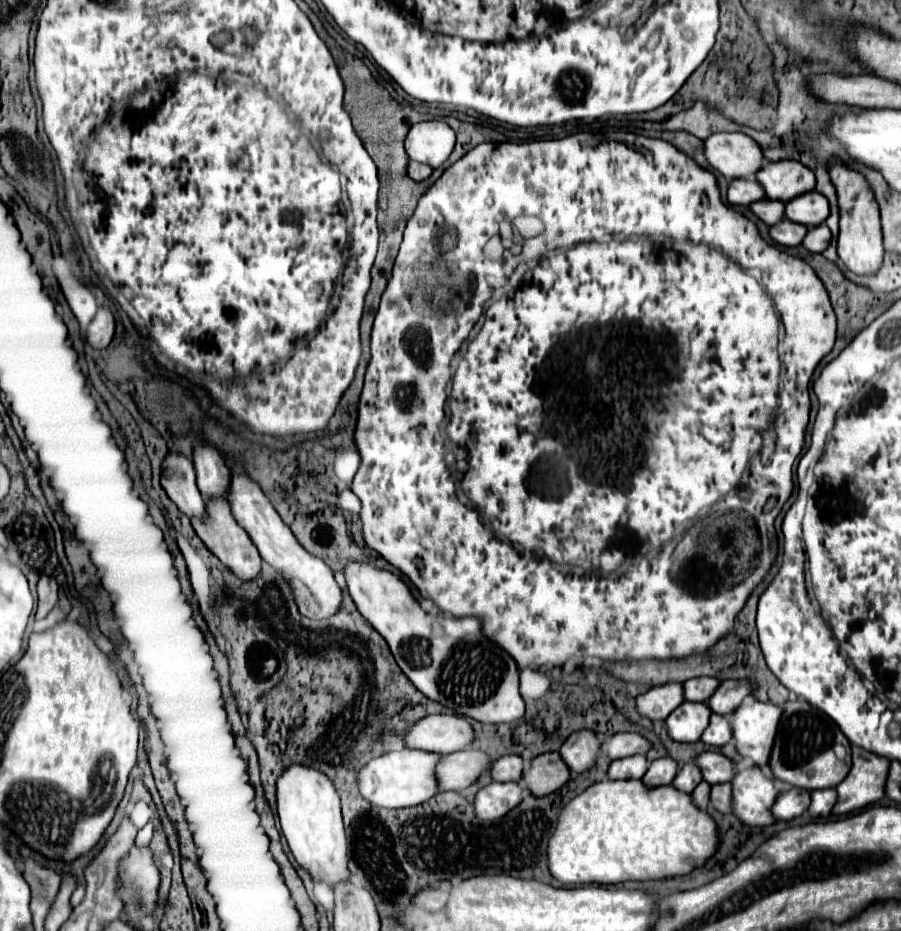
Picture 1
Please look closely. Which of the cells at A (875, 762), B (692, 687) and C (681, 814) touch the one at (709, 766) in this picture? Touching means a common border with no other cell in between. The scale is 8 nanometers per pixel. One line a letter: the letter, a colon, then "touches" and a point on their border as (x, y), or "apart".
A: apart
B: apart
C: apart

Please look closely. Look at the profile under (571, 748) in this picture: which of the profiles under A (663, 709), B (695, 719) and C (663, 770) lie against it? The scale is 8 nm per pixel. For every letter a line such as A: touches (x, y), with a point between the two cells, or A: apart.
A: apart
B: apart
C: apart

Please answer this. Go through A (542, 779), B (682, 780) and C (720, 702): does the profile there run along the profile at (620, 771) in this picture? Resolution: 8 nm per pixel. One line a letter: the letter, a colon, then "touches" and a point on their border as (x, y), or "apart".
A: apart
B: apart
C: apart

